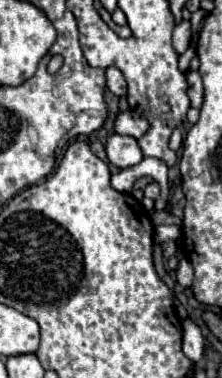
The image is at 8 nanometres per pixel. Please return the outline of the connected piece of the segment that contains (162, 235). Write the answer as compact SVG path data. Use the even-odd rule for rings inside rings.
M158 225L154 233L156 233L156 243L164 243L164 241L170 241L172 237L180 237L180 227L178 225Z

